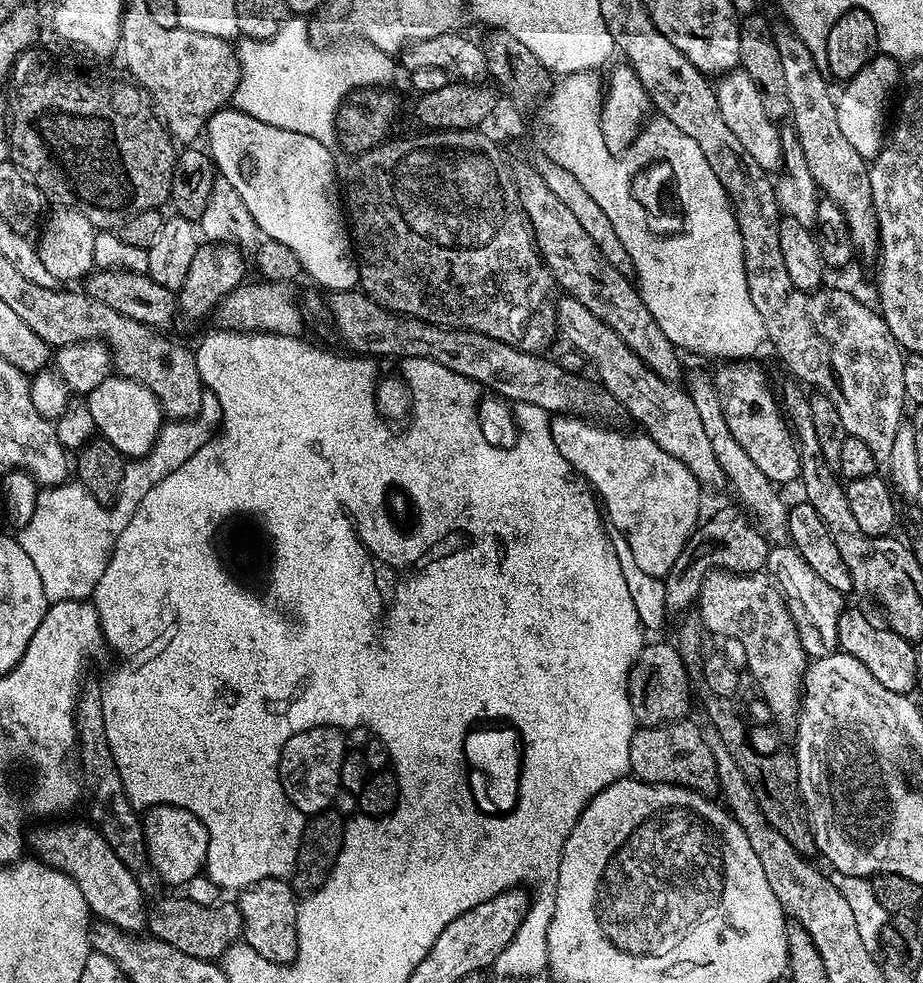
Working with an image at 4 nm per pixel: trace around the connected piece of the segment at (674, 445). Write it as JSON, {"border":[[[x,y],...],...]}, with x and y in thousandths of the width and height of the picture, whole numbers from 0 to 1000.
{"border":[[[614,299],[608,300],[608,302],[602,305],[602,333],[606,341],[612,342],[646,373],[645,386],[654,392],[658,399],[665,401],[665,405],[679,422],[681,419],[687,426],[693,427],[694,433],[698,434],[694,436],[718,460],[726,462],[735,470],[739,470],[739,474],[743,474],[743,478],[748,478],[748,482],[752,482],[759,497],[785,495],[784,479],[782,474],[778,474],[778,466],[774,466],[774,458],[765,446],[765,437],[761,437],[761,425],[756,425],[756,417],[752,417],[752,409],[745,403],[744,398],[738,394],[737,396],[732,395],[735,393],[731,390],[713,385],[713,380],[709,380],[709,376],[704,376],[702,370],[696,368],[696,364],[691,364],[691,360],[687,360],[683,356],[683,352],[678,352],[678,348],[674,348],[674,344],[670,344],[670,340],[665,340],[665,336],[661,336],[661,332],[657,332],[657,328],[652,328],[652,323],[639,319],[639,315],[635,315],[635,311],[631,311],[631,307],[626,307],[621,301]]]}

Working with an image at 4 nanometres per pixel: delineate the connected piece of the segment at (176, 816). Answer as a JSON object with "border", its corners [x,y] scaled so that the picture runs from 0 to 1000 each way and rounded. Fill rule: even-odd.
{"border":[[[169,818],[155,827],[154,843],[160,878],[179,900],[199,901],[221,887],[225,849],[223,842],[209,826],[200,822],[191,822],[186,818]]]}

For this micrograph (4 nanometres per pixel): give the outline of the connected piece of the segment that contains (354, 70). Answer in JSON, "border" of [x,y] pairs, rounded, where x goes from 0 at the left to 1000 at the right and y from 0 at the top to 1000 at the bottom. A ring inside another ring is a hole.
{"border":[[[328,17],[309,20],[302,35],[276,46],[278,55],[261,68],[252,109],[289,127],[317,132],[359,148],[364,142],[365,115],[385,93],[415,91],[431,74],[431,65],[421,54],[391,42],[356,47],[340,46]]]}

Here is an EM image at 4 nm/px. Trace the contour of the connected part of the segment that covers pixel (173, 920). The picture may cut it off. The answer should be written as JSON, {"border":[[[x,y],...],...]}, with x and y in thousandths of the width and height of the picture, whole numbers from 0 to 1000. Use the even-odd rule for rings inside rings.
{"border":[[[199,909],[194,911],[174,910],[169,920],[159,925],[158,944],[168,955],[189,962],[189,966],[197,966],[197,970],[206,970],[206,975],[237,978],[243,967],[261,955],[264,943],[262,930],[255,919],[237,918],[232,921],[215,921],[204,916]]]}

